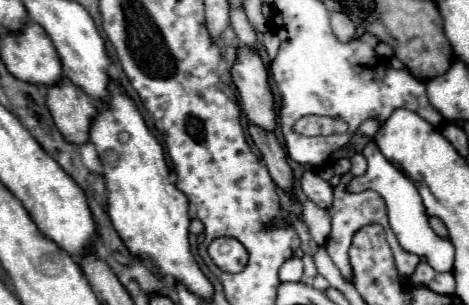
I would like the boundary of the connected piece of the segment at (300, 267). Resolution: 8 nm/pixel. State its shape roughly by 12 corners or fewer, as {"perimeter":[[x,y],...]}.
{"perimeter":[[296,256],[280,268],[282,282],[300,282],[304,264]]}

